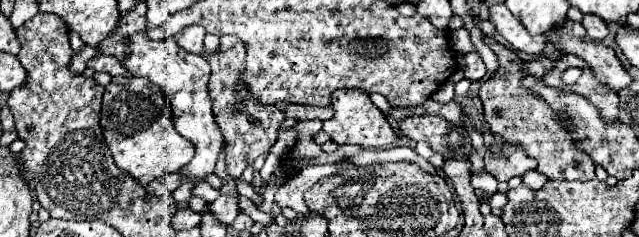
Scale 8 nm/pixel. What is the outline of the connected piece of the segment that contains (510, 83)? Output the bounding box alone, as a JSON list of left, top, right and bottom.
[480,59,594,181]

